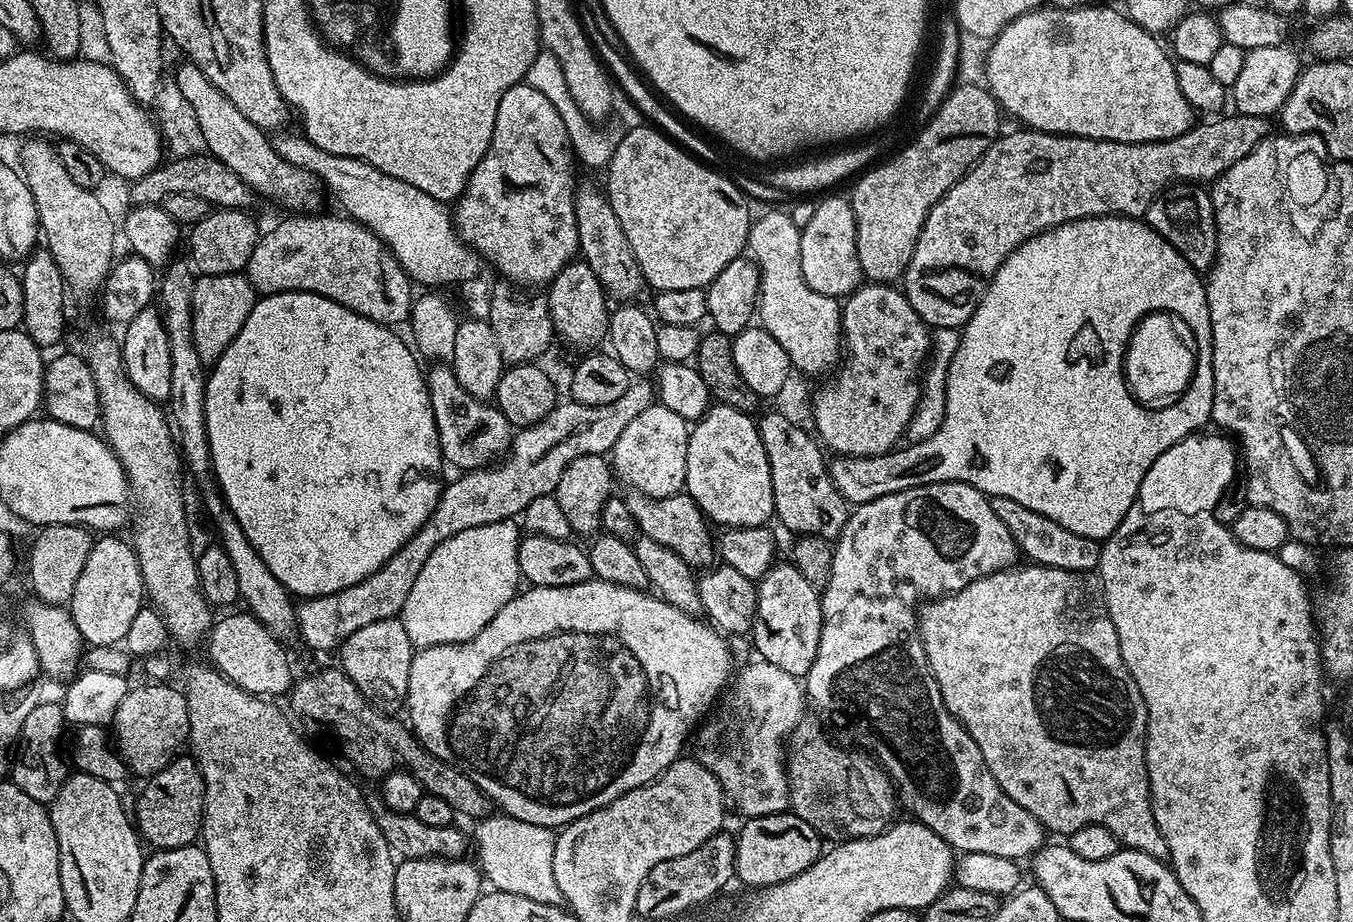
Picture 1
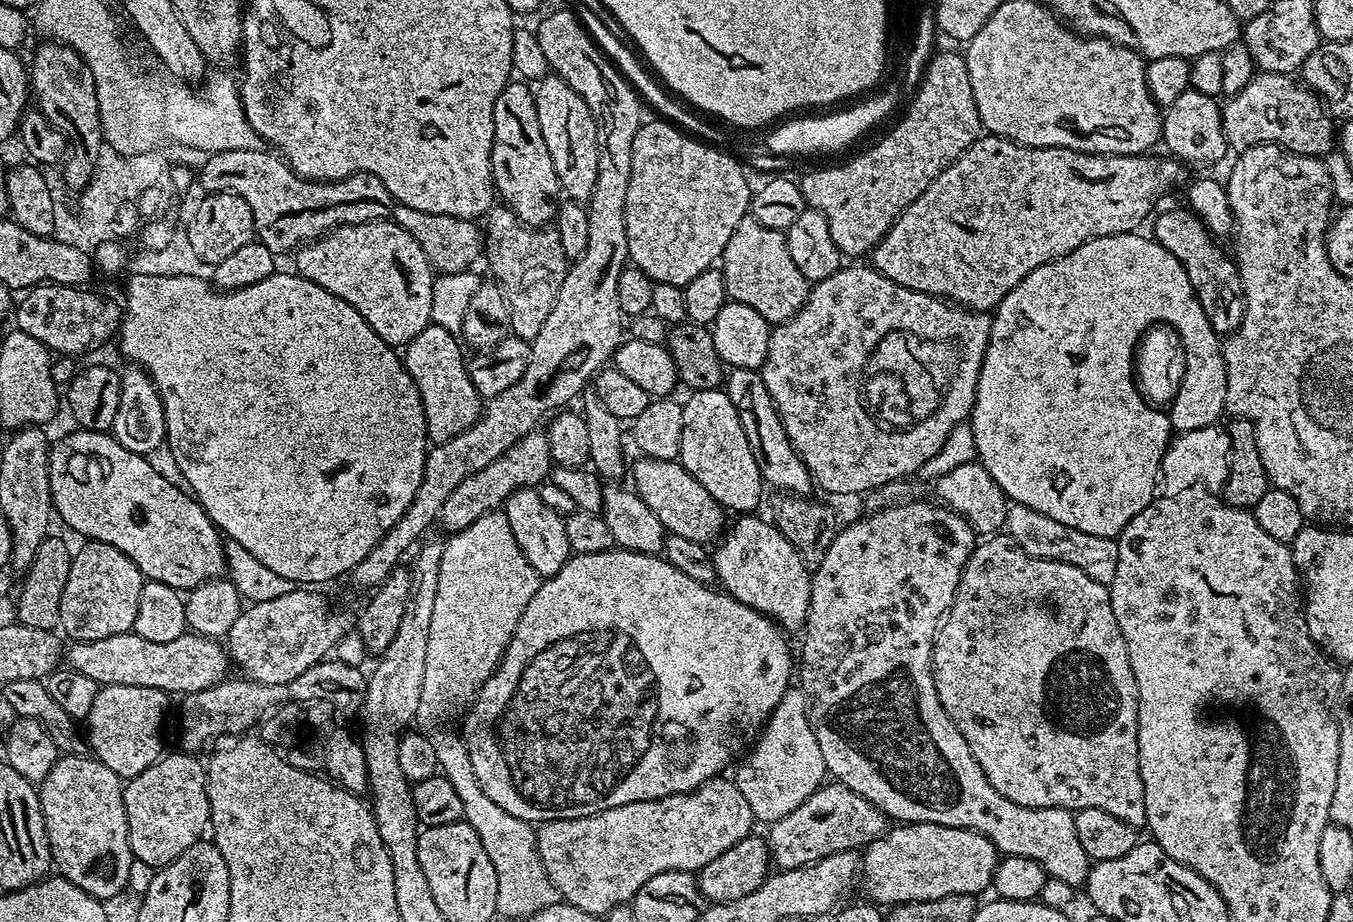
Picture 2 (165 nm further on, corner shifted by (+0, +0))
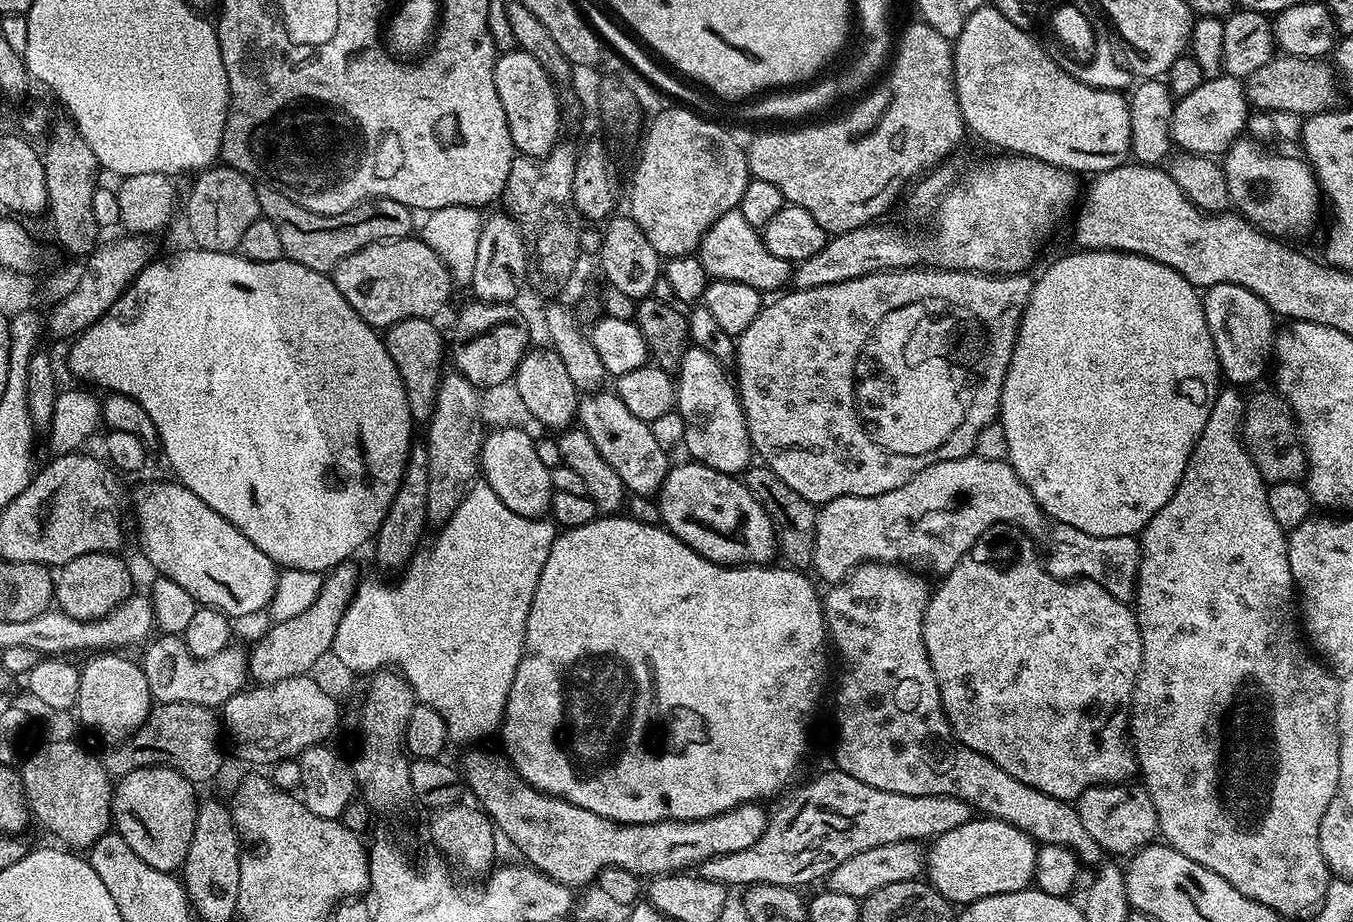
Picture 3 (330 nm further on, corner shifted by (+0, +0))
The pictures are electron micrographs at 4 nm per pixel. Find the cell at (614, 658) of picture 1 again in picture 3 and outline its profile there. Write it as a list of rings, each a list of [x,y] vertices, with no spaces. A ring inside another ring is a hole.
[[[604,514],[604,515],[601,515],[601,516],[600,516],[600,517],[599,517],[599,518],[597,518],[597,519],[595,519],[595,520],[591,520],[591,521],[590,521],[590,522],[586,522],[586,526],[574,526],[574,527],[573,527],[573,528],[566,528],[566,529],[563,529],[563,531],[561,531],[561,532],[560,532],[560,533],[559,533],[559,535],[557,535],[557,537],[556,537],[556,541],[555,541],[555,542],[554,542],[554,543],[552,543],[552,545],[551,545],[551,546],[550,546],[550,558],[546,558],[546,566],[542,566],[542,578],[538,578],[538,590],[534,590],[534,602],[533,602],[533,603],[532,603],[532,605],[531,605],[531,606],[530,606],[530,614],[529,614],[529,615],[528,615],[528,621],[527,621],[527,622],[526,622],[526,634],[525,634],[525,635],[524,635],[524,653],[523,653],[523,654],[522,654],[522,658],[521,658],[521,659],[520,659],[520,665],[519,665],[519,666],[518,666],[518,670],[517,670],[517,671],[516,671],[516,674],[515,674],[515,676],[514,676],[514,686],[512,686],[512,687],[511,687],[511,688],[510,688],[510,698],[509,698],[509,699],[508,699],[508,701],[507,701],[507,702],[506,702],[506,710],[505,710],[505,711],[504,711],[504,720],[503,720],[503,721],[502,721],[502,722],[501,722],[501,724],[500,724],[500,727],[499,727],[499,729],[498,729],[498,737],[499,737],[499,736],[500,736],[500,740],[501,740],[501,742],[502,742],[502,743],[504,743],[504,748],[503,748],[503,747],[502,747],[502,752],[503,752],[503,755],[505,755],[505,756],[507,756],[507,757],[508,757],[508,763],[509,763],[509,764],[511,764],[511,765],[512,765],[512,769],[513,769],[513,770],[514,770],[514,771],[515,771],[515,772],[517,772],[517,773],[518,773],[518,775],[519,775],[519,776],[521,776],[521,778],[522,778],[522,779],[523,779],[523,780],[524,780],[524,781],[526,781],[526,782],[527,782],[527,784],[529,784],[529,785],[530,785],[530,786],[534,786],[534,787],[535,787],[535,788],[537,788],[537,789],[538,789],[538,791],[540,791],[540,792],[544,792],[544,793],[546,793],[546,794],[547,794],[547,796],[560,796],[560,797],[561,797],[561,798],[563,798],[563,800],[569,800],[569,801],[570,801],[570,802],[571,802],[571,804],[573,804],[573,805],[574,805],[574,806],[582,806],[582,810],[590,810],[590,811],[591,811],[591,812],[593,812],[593,813],[594,813],[594,814],[598,814],[598,815],[599,815],[599,816],[601,816],[601,817],[602,817],[602,818],[606,818],[606,819],[607,819],[607,820],[612,820],[612,821],[614,821],[614,823],[615,823],[615,824],[663,824],[663,823],[665,823],[665,822],[667,822],[667,821],[670,821],[670,820],[678,820],[678,821],[681,821],[681,822],[695,822],[695,821],[697,821],[697,820],[708,820],[708,819],[710,819],[710,817],[712,817],[712,816],[722,816],[722,815],[725,815],[725,814],[727,814],[727,813],[729,813],[729,812],[731,812],[731,811],[733,811],[733,810],[736,810],[736,809],[739,809],[739,808],[740,808],[740,807],[741,807],[741,806],[743,806],[743,805],[745,805],[745,804],[751,804],[751,803],[753,803],[753,802],[762,802],[762,801],[760,801],[760,800],[768,800],[768,799],[770,799],[770,798],[771,798],[771,796],[776,796],[776,795],[778,795],[778,794],[779,794],[779,792],[780,792],[780,791],[782,791],[782,790],[783,790],[783,788],[784,788],[784,787],[786,787],[786,786],[787,786],[787,784],[788,784],[788,783],[790,783],[790,782],[791,782],[791,780],[792,780],[792,775],[794,775],[794,774],[795,774],[795,772],[796,772],[796,767],[798,767],[798,766],[799,766],[799,764],[800,764],[800,759],[802,759],[802,758],[803,758],[803,756],[804,756],[804,751],[806,751],[806,750],[807,750],[807,748],[808,748],[808,727],[810,727],[810,726],[811,726],[811,724],[812,724],[812,715],[814,715],[814,714],[815,714],[815,712],[816,712],[816,707],[818,707],[818,706],[819,706],[819,704],[820,704],[820,691],[822,691],[822,690],[823,690],[823,688],[824,688],[824,671],[826,671],[826,670],[827,670],[827,668],[828,668],[828,652],[829,652],[829,656],[830,656],[830,637],[829,637],[829,634],[828,634],[828,622],[827,622],[827,620],[825,620],[825,618],[824,618],[824,605],[823,605],[823,603],[822,603],[822,596],[821,596],[821,593],[819,593],[819,594],[818,594],[818,593],[816,593],[816,588],[815,588],[815,586],[814,586],[814,585],[812,585],[812,584],[811,584],[811,582],[810,582],[810,581],[808,581],[808,580],[807,580],[807,578],[806,578],[806,577],[804,577],[804,576],[807,576],[807,575],[805,575],[805,573],[804,573],[804,572],[803,572],[803,571],[800,571],[800,570],[797,570],[797,569],[794,569],[794,568],[790,568],[790,567],[787,567],[787,566],[779,566],[779,567],[780,567],[780,568],[776,568],[776,567],[777,567],[777,566],[765,566],[765,565],[762,565],[762,564],[745,564],[745,565],[743,565],[743,566],[729,566],[729,565],[727,565],[727,564],[715,564],[715,563],[714,563],[714,562],[710,562],[710,561],[709,561],[709,560],[707,560],[707,559],[706,559],[706,558],[702,558],[702,554],[698,554],[698,553],[697,553],[697,552],[696,552],[696,551],[694,551],[694,550],[693,550],[693,549],[692,549],[692,548],[691,548],[691,547],[690,547],[690,546],[686,546],[686,542],[682,542],[682,541],[681,541],[681,540],[679,540],[679,538],[678,538],[678,537],[676,537],[676,536],[675,536],[675,535],[674,535],[674,534],[673,534],[673,533],[672,533],[672,532],[669,532],[669,531],[668,531],[668,529],[667,529],[667,528],[665,528],[665,527],[663,527],[663,526],[661,526],[661,525],[660,525],[660,524],[643,524],[643,523],[642,523],[642,522],[638,522],[638,521],[637,521],[637,520],[634,520],[634,519],[632,519],[632,517],[631,517],[631,516],[629,516],[629,515],[627,515],[627,514]]]

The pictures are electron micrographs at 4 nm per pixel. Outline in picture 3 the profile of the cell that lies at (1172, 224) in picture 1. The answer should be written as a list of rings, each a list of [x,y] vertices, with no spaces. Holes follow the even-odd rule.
[[[1215,284],[1213,288],[1207,289],[1202,296],[1204,302],[1204,317],[1208,323],[1208,329],[1212,335],[1212,341],[1216,347],[1216,357],[1220,363],[1223,379],[1229,385],[1241,386],[1240,384],[1252,384],[1264,376],[1264,371],[1269,371],[1274,360],[1274,313],[1272,309],[1258,298],[1250,290],[1246,290],[1237,284]]]

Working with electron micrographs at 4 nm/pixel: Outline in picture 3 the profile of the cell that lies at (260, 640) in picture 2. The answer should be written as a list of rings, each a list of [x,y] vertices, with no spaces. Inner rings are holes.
[[[157,635],[143,649],[142,659],[146,686],[150,688],[153,701],[156,704],[197,704],[213,710],[219,709],[227,700],[234,698],[234,694],[245,691],[244,683],[250,680],[245,649],[236,647],[224,648],[222,654],[214,654],[214,658],[198,660],[188,653],[179,635]]]

